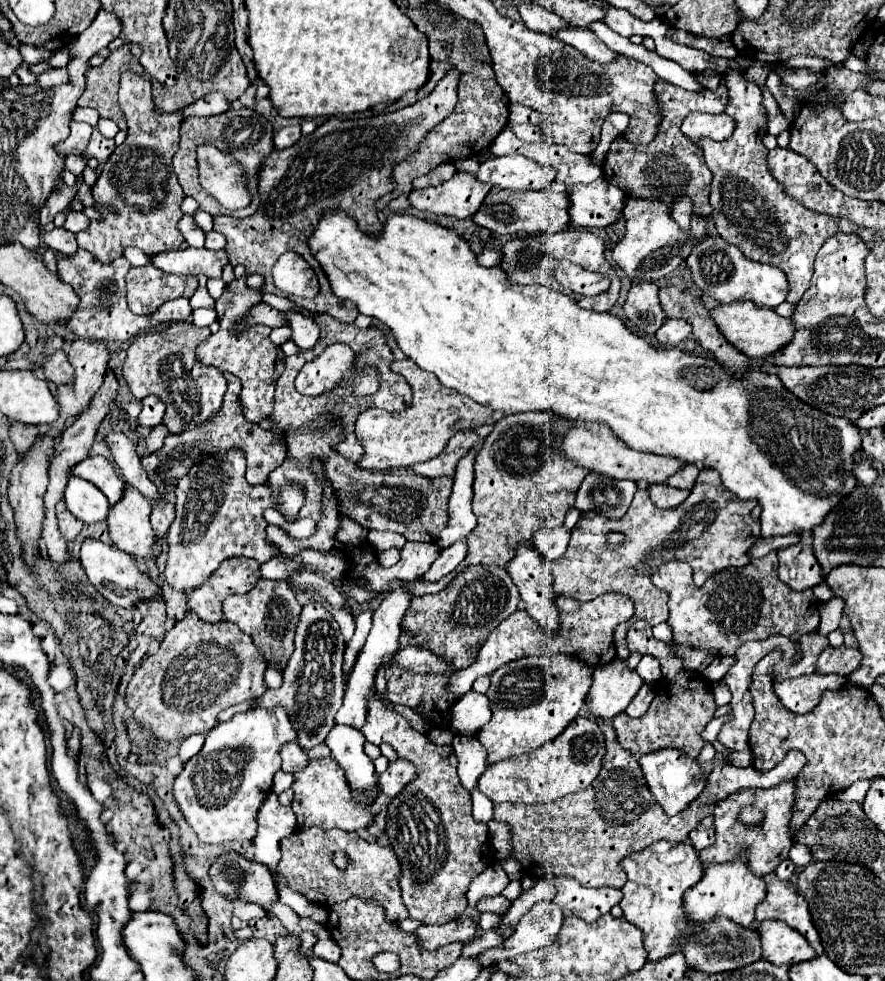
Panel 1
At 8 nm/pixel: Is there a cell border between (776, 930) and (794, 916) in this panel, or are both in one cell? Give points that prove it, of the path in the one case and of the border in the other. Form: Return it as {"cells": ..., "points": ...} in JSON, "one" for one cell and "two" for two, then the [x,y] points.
{"cells":"two","points":[[758,921],[783,921],[787,926],[792,927],[792,929],[795,929],[808,940],[817,956]]}

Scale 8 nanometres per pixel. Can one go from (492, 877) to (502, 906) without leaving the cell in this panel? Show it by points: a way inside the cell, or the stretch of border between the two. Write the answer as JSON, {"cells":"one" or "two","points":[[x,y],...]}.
{"cells":"two","points":[[477,910],[478,903],[483,898],[496,897],[496,895],[500,894]]}

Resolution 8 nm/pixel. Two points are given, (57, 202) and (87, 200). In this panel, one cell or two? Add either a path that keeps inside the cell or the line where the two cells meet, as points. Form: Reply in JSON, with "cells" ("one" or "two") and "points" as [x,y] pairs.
{"cells":"two","points":[[63,211],[68,206],[69,202],[77,195],[79,185],[82,182],[86,181]]}

